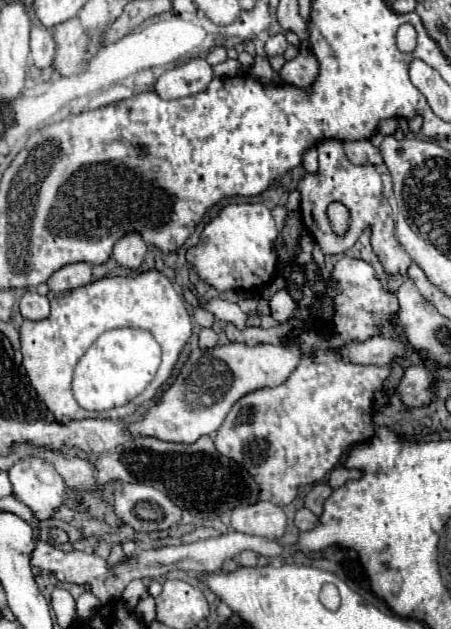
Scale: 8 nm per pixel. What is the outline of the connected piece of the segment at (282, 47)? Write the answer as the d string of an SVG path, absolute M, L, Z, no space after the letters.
M275 34L275 36L269 36L269 40L265 42L265 52L267 56L277 56L277 54L283 54L287 50L287 40L283 34Z

